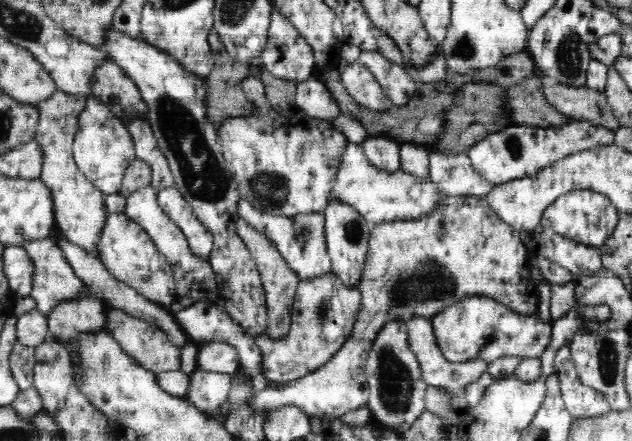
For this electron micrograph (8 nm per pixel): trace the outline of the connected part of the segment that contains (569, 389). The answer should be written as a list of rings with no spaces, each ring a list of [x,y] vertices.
[[[568,344],[560,346],[554,366],[554,372],[560,379],[562,399],[567,411],[576,419],[604,414],[610,410],[608,402],[598,390],[581,384],[570,352]]]

